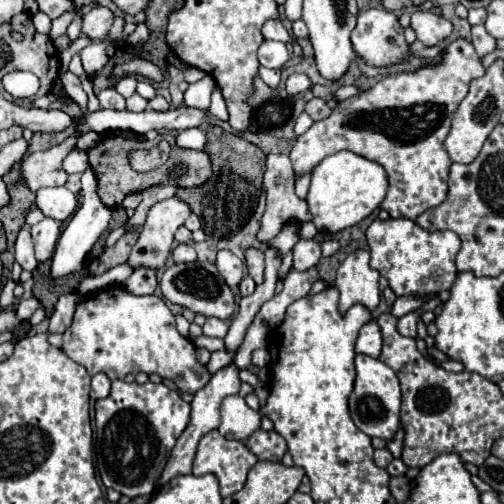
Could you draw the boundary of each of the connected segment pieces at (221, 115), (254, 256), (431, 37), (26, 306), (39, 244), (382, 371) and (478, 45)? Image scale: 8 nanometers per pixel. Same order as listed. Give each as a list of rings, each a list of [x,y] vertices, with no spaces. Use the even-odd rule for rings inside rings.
[[[215,88],[211,97],[211,104],[208,111],[222,121],[228,121],[229,114],[221,91]]]
[[[250,248],[246,252],[246,268],[248,268],[248,274],[252,276],[252,280],[256,284],[262,284],[262,280],[264,280],[264,254],[260,250]]]
[[[416,10],[412,14],[412,28],[416,30],[416,36],[420,42],[424,42],[426,46],[436,46],[436,44],[442,44],[444,38],[450,36],[452,22],[444,18],[442,14]]]
[[[24,298],[24,300],[18,304],[18,308],[16,308],[18,318],[20,318],[20,320],[28,320],[28,318],[34,314],[36,308],[38,308],[38,300],[36,300],[36,298]]]
[[[44,218],[36,226],[32,226],[32,238],[34,238],[38,262],[46,262],[48,258],[52,258],[56,240],[60,238],[60,224],[52,218]]]
[[[366,354],[356,356],[356,382],[350,394],[350,416],[354,424],[368,436],[378,436],[390,442],[400,428],[400,384],[392,368],[382,360]]]
[[[472,26],[472,44],[478,56],[486,56],[496,48],[496,40],[486,32],[484,26]]]

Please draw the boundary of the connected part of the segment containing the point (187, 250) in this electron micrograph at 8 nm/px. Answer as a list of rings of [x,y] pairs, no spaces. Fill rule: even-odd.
[[[178,244],[172,250],[172,258],[174,258],[176,264],[180,264],[180,262],[194,262],[196,260],[196,250],[190,244]]]

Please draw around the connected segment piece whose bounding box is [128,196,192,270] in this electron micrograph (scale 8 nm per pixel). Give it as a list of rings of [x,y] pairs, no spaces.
[[[178,196],[156,202],[148,212],[146,224],[142,226],[140,238],[134,244],[128,262],[134,268],[164,268],[174,242],[174,234],[190,214],[190,206]]]

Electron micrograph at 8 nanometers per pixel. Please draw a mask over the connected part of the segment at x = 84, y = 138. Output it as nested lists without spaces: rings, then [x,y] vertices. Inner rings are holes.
[[[86,132],[86,134],[82,134],[80,136],[80,140],[78,140],[78,148],[82,148],[82,150],[90,150],[90,148],[94,148],[96,144],[100,142],[100,136],[96,134],[96,132]]]

